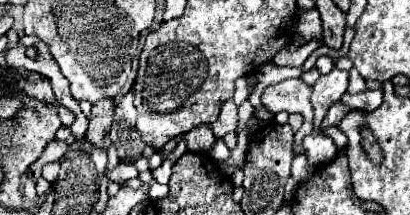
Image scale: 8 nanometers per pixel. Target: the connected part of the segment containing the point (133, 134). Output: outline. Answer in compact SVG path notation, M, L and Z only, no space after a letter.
M127 92L125 96L121 96L119 104L115 106L115 122L111 126L109 136L121 162L133 164L143 156L145 142L139 138L139 130L135 126L133 92Z

